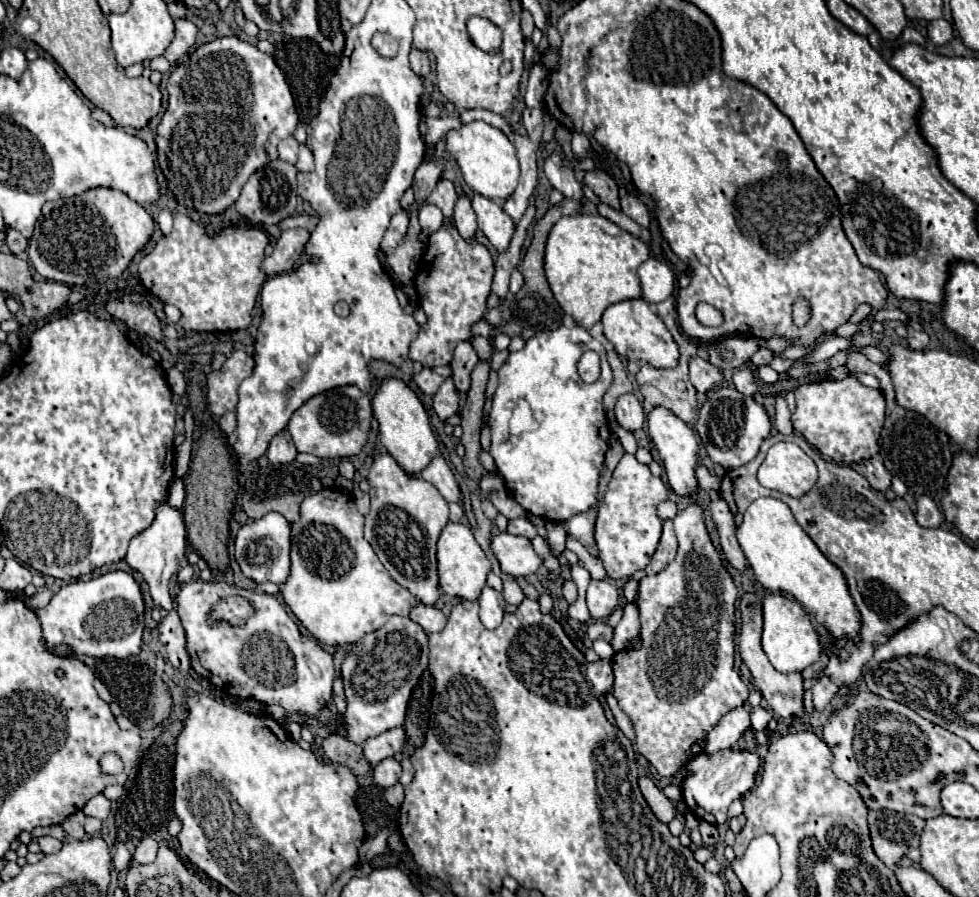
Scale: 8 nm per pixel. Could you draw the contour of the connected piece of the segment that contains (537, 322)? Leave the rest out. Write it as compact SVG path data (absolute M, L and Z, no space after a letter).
M564 198L560 204L554 204L546 216L534 226L534 236L532 236L532 244L522 260L522 266L520 266L520 272L524 276L524 286L520 288L520 292L508 302L508 308L512 312L512 318L522 326L522 328L534 328L538 332L544 332L544 330L554 330L562 324L562 308L560 304L554 300L554 294L548 286L548 280L546 280L546 274L544 274L544 248L546 248L546 240L548 240L548 234L552 230L552 226L562 218L562 216L576 216L576 214L582 214L582 200L570 200L570 198Z

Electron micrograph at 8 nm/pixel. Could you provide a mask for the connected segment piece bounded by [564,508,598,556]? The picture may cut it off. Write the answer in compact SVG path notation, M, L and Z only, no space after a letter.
M590 508L584 514L576 514L564 522L564 530L568 536L576 538L592 556L598 556L596 540L594 540L594 520L598 508Z

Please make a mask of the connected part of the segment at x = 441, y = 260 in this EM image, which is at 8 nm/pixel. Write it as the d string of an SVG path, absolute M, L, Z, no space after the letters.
M444 222L440 230L436 230L428 238L426 252L420 262L420 270L416 274L416 292L420 306L424 308L428 322L420 328L418 338L410 346L410 358L422 362L422 366L434 368L450 364L454 342L472 340L472 326L482 320L488 312L486 300L490 296L490 286L494 278L494 260L484 244L478 240L466 242L456 226Z

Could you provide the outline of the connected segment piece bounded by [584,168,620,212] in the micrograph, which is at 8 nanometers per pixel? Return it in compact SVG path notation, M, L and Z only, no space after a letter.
M596 168L596 170L586 172L584 182L588 184L588 188L590 188L590 190L592 190L592 192L602 200L602 202L606 202L608 206L612 206L614 210L620 212L618 186L616 186L616 182L612 180L612 176L608 176L604 170Z

